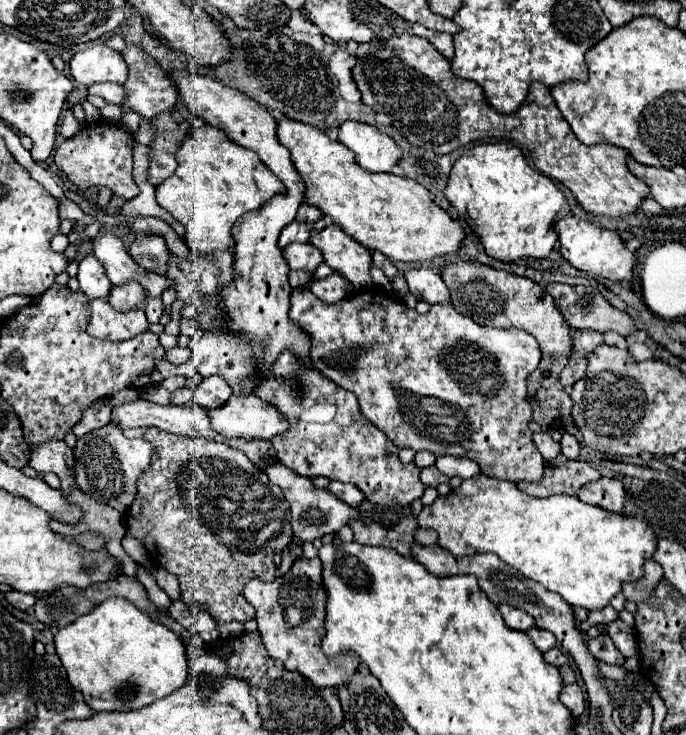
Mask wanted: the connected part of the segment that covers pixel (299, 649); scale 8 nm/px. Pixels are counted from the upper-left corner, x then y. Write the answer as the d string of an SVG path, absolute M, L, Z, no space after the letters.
M299 558L285 576L277 576L271 582L257 578L249 580L241 594L255 608L257 628L269 656L281 660L287 670L301 672L315 686L341 686L347 684L347 676L359 668L359 658L353 652L341 652L331 658L321 650L327 594L323 586L323 564L319 558Z

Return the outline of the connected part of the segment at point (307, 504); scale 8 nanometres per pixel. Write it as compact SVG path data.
M275 464L275 468L267 468L267 476L273 484L283 488L283 494L291 506L291 524L293 524L293 534L301 542L313 542L323 538L325 534L337 534L343 526L347 526L351 520L359 520L357 508L343 504L339 498L335 498L329 490L325 488L315 488L309 478L303 478L289 468L283 468L283 464Z

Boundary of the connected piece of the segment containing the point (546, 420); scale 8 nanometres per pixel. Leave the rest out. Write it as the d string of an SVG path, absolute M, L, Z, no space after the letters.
M467 260L445 266L441 270L441 278L451 292L453 308L461 314L471 316L475 322L493 328L523 328L539 342L543 356L537 370L531 372L531 376L527 378L527 402L533 408L533 420L537 424L565 432L565 428L573 424L573 418L569 394L559 384L559 372L567 366L571 354L571 334L569 324L563 320L563 314L557 310L551 296L529 278L513 276L509 272Z

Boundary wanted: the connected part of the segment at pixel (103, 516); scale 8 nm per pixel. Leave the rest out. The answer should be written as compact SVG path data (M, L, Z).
M75 490L71 496L67 496L67 500L77 504L79 508L83 508L85 516L75 526L65 526L65 524L53 520L50 522L50 528L54 532L65 534L65 536L77 536L86 530L101 534L107 540L109 554L121 560L123 574L135 576L137 564L129 558L129 554L121 546L121 538L127 532L127 528L123 524L123 514L119 514L111 506L103 506L99 502L93 502L85 492L79 492L79 490Z

